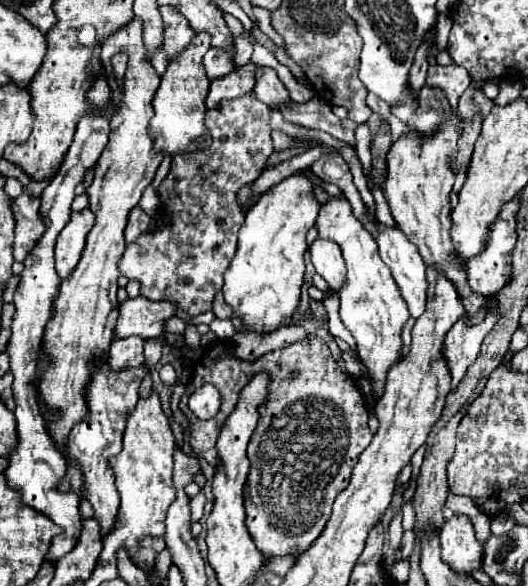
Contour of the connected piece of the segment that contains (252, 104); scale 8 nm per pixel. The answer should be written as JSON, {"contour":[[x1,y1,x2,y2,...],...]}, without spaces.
{"contour":[[253,94,225,100,219,110,209,110,207,116,211,146,201,148,201,152,185,152,173,156,171,170,159,188,161,210,169,212,173,224,153,236,141,236,131,242,119,262,119,270,127,278,141,282,141,294,149,300,173,300,179,304,177,316,181,320,191,320,201,312,211,310,211,302,217,290,223,286,223,274,229,268,231,258,237,250,237,232,245,220,243,208,237,204,237,188,251,184,261,172,267,158,273,154,271,128,269,128,269,108,261,104]]}

